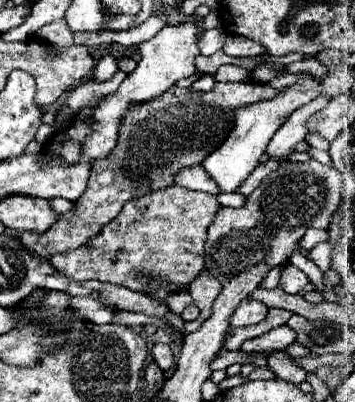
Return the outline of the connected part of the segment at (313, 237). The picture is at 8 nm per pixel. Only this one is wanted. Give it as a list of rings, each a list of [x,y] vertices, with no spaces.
[[[310,228],[310,230],[306,230],[306,234],[300,240],[300,248],[310,250],[310,248],[314,248],[316,244],[320,244],[324,240],[328,240],[328,232],[326,230],[322,230],[322,228]]]

